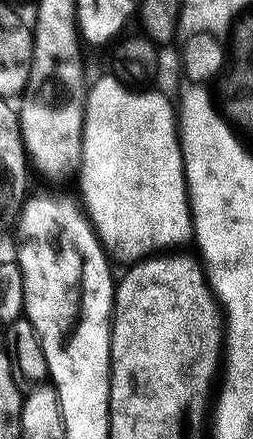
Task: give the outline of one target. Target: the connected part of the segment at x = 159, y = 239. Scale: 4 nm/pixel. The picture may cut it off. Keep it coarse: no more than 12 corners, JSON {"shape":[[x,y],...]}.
{"shape":[[85,97],[80,203],[106,253],[190,243],[174,101]]}

